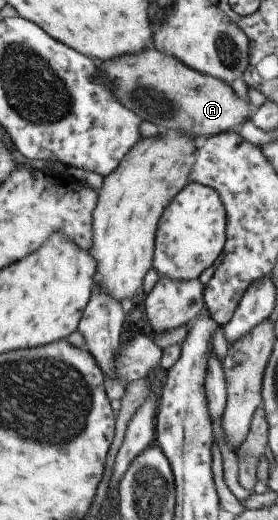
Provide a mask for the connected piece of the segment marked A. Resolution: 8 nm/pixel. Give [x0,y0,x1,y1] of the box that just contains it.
[95,46,253,138]

